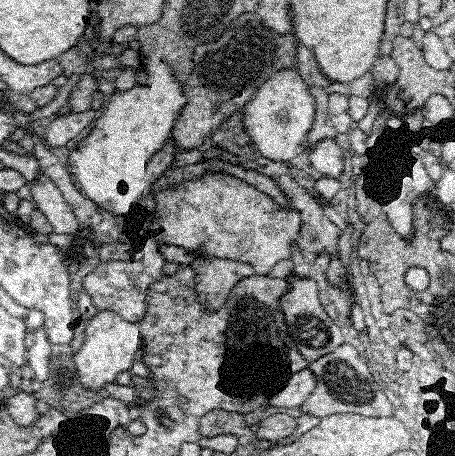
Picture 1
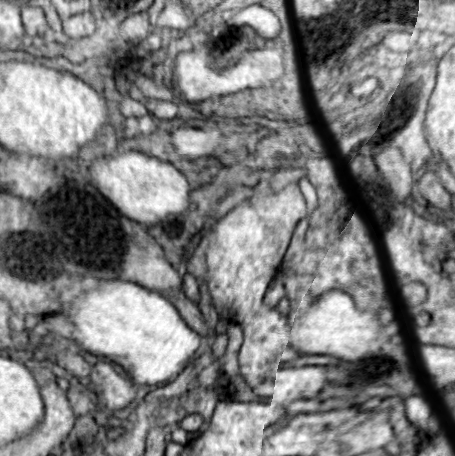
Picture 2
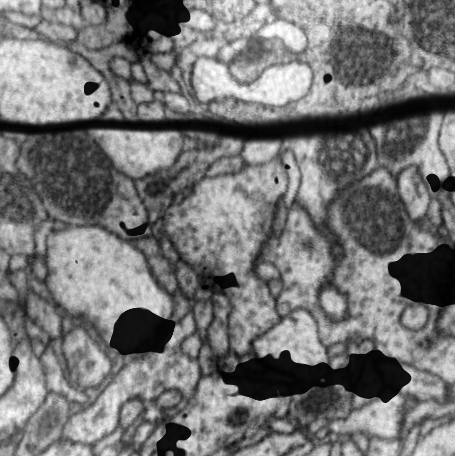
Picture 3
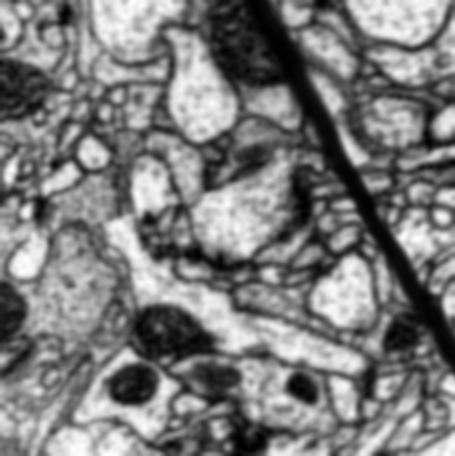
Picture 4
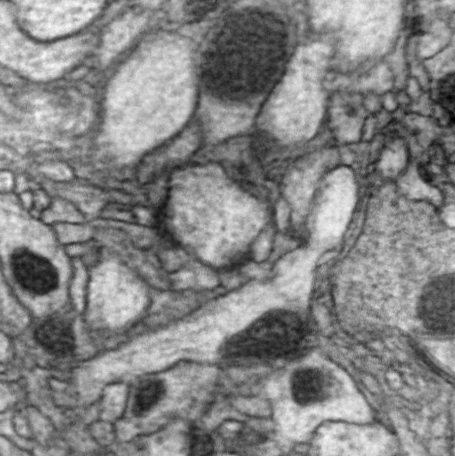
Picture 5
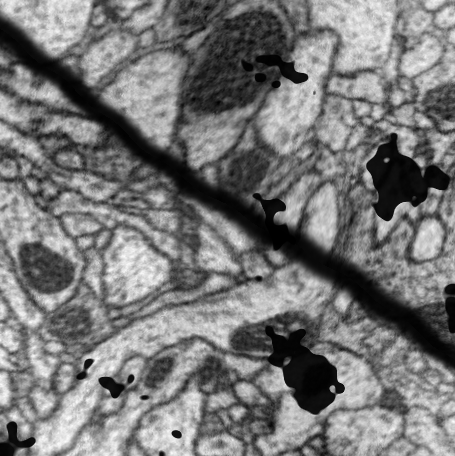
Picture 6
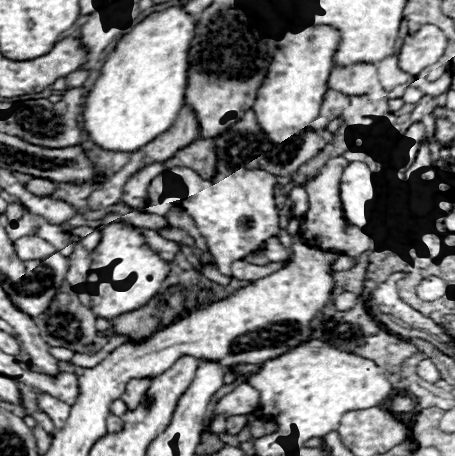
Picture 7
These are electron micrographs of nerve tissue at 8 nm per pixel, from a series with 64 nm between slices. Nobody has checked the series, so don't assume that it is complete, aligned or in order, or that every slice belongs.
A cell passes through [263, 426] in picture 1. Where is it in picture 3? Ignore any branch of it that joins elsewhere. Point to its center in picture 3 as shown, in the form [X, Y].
[454, 221]

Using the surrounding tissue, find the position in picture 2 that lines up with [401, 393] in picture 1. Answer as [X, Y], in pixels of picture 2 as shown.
[417, 49]

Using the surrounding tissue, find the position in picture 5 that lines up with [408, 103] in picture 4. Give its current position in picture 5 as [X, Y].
[48, 98]

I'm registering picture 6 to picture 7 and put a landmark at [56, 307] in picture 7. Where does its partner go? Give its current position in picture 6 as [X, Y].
[68, 301]

